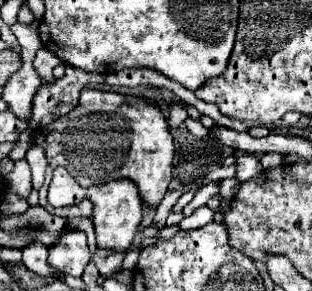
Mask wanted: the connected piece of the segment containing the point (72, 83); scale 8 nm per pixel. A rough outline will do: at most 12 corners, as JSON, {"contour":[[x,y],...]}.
{"contour":[[66,66],[66,74],[42,84],[34,96],[30,128],[68,114],[84,86],[104,74]]}

